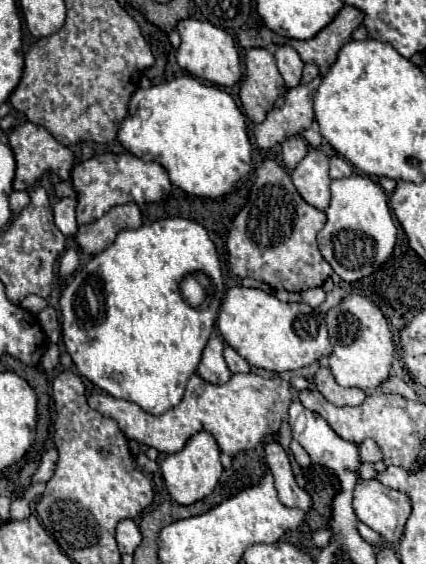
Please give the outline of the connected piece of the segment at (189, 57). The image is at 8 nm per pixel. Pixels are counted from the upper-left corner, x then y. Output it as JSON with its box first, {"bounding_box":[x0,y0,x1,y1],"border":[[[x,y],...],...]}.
{"bounding_box":[176,18,242,86],"border":[[[188,18],[188,20],[178,22],[178,32],[182,36],[182,44],[178,48],[176,60],[184,70],[188,70],[190,74],[194,74],[202,80],[218,84],[218,86],[234,86],[242,78],[240,54],[238,54],[234,38],[226,30],[214,26],[206,20]]]}

